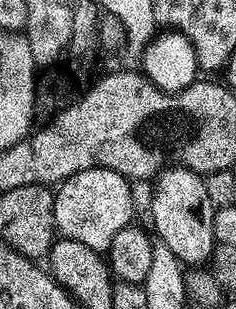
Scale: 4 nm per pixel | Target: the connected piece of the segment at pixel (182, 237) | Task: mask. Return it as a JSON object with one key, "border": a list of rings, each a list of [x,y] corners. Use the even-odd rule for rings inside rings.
{"border":[[[168,166],[155,177],[156,189],[152,192],[152,224],[156,227],[155,235],[174,254],[178,254],[180,263],[185,266],[200,266],[209,259],[214,247],[212,216],[214,206],[210,194],[206,194],[204,176],[191,172],[188,168]]]}

